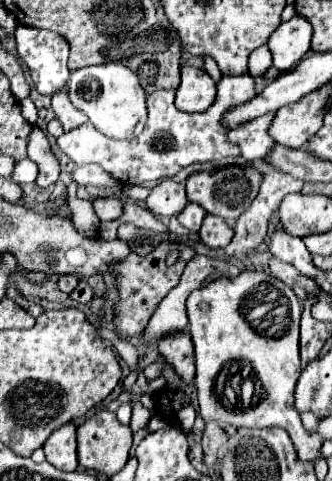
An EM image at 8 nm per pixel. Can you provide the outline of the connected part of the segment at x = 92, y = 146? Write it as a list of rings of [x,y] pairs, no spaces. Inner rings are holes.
[[[223,75],[217,83],[215,103],[203,113],[185,113],[173,105],[175,91],[155,91],[147,97],[149,119],[137,137],[117,141],[99,133],[91,123],[85,123],[73,133],[63,133],[57,137],[57,147],[69,155],[75,165],[95,163],[121,183],[143,183],[161,177],[173,177],[187,165],[239,155],[239,149],[227,141],[227,129],[223,129],[219,121],[225,109],[245,103],[255,95],[257,91],[251,75]]]

